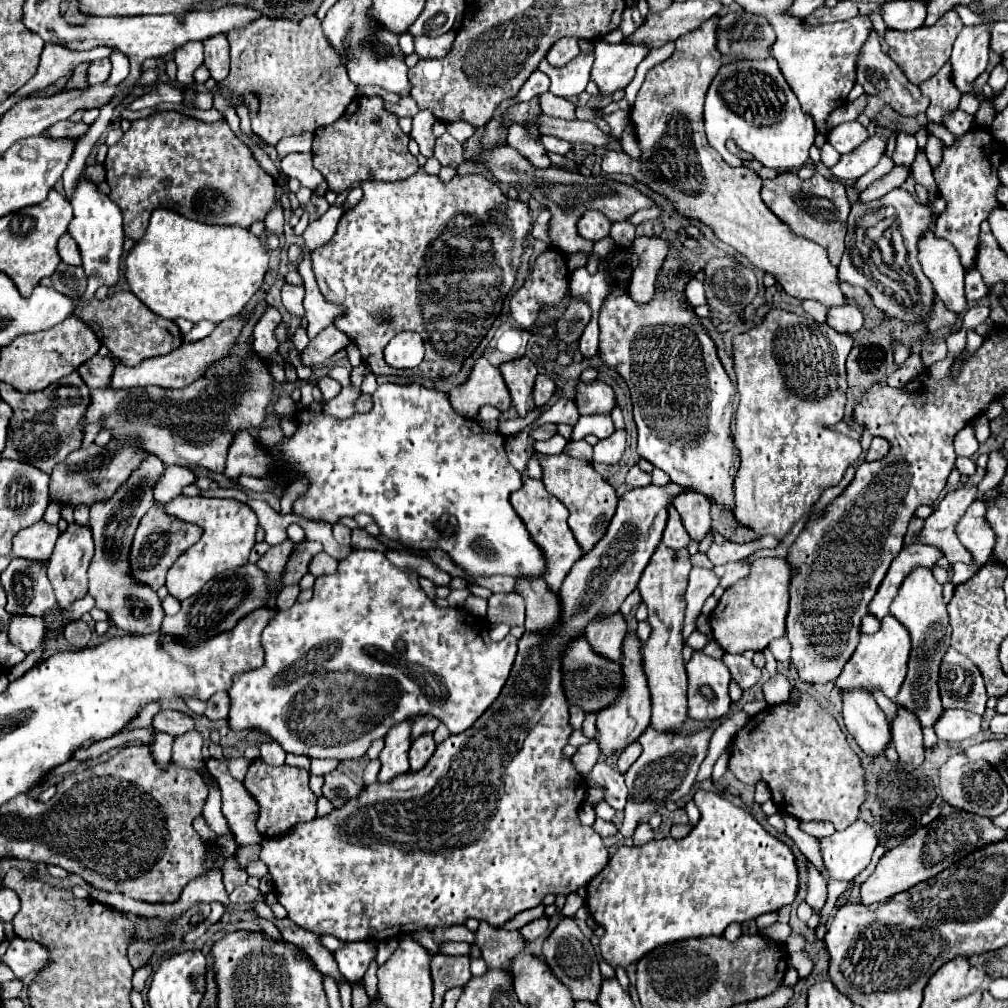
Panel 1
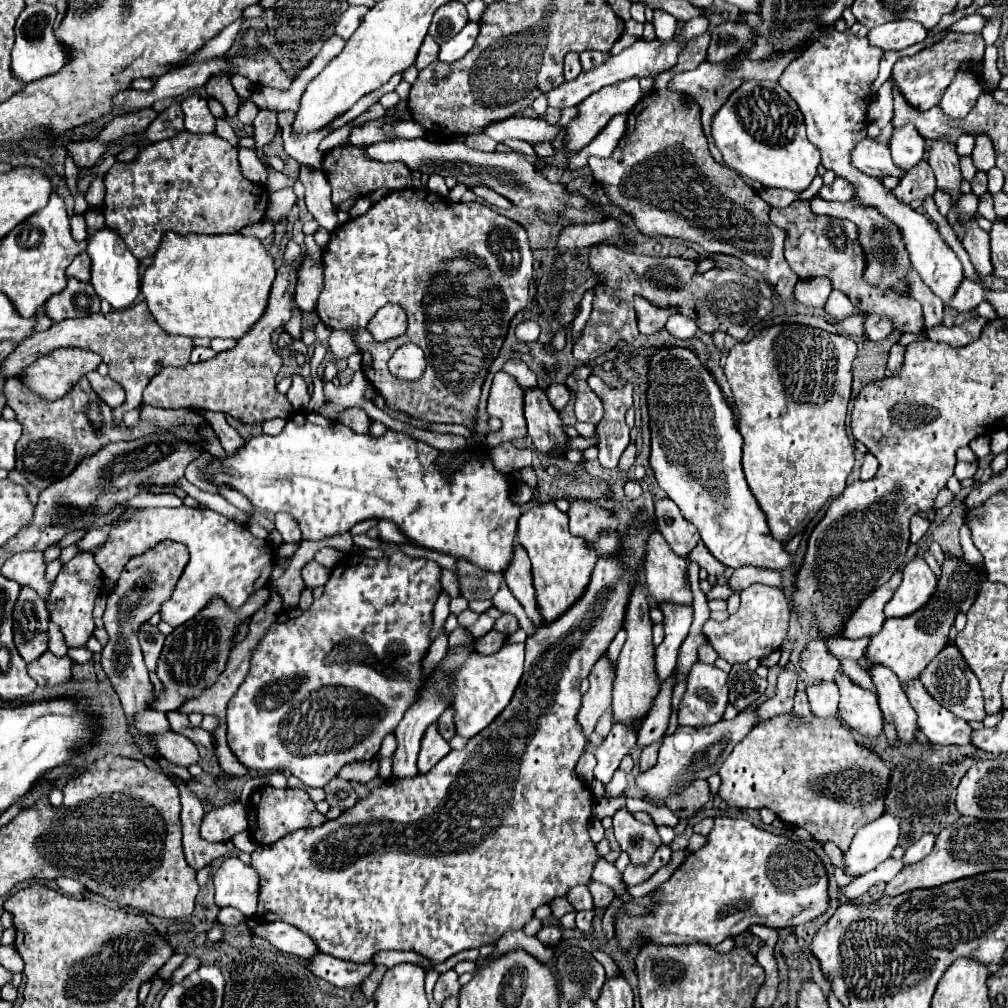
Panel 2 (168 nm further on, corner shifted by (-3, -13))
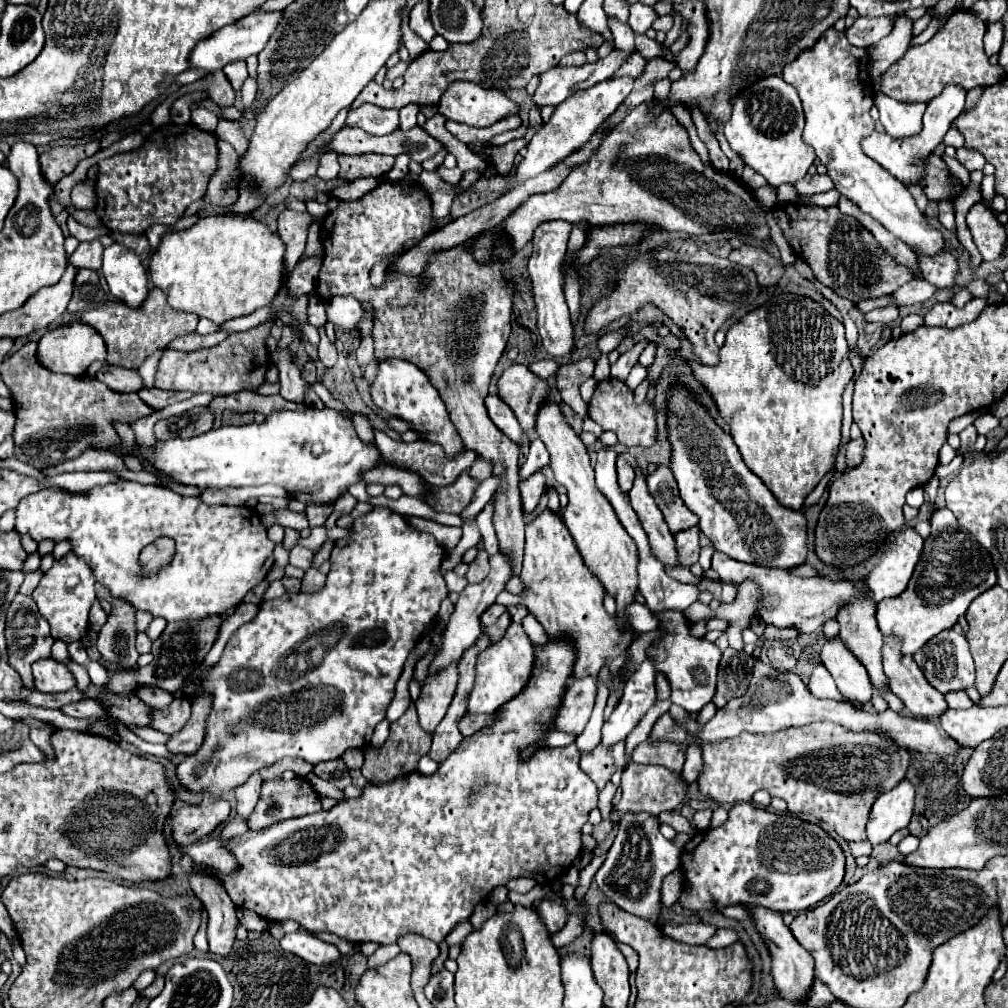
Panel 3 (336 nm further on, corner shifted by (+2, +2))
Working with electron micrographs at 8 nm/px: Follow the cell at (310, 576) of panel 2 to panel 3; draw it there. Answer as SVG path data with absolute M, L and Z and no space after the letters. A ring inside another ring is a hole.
M301 545L293 547L293 549L291 549L291 553L289 553L289 563L291 563L293 567L303 569L303 571L311 565L311 561L313 561L313 553L311 553L309 549L301 547Z

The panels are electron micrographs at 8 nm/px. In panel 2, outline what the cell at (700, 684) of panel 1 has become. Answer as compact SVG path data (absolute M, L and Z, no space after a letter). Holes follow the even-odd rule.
M696 662L690 670L688 690L678 710L680 726L710 726L722 720L728 706L728 674L716 666Z

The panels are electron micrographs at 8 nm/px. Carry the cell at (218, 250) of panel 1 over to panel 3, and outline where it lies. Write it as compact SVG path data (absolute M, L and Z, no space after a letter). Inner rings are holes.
M207 217L193 227L167 233L151 257L149 279L163 289L169 305L225 323L273 301L285 283L285 243L253 217Z

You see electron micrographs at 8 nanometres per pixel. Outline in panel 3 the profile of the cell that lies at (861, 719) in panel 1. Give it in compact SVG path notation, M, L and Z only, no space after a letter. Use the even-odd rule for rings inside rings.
M839 635L833 639L827 639L823 643L821 661L827 667L827 671L831 673L831 677L835 679L839 691L847 699L855 699L861 703L871 701L873 689L871 689L869 675L863 669L863 665L859 663L859 659L855 655L851 655L851 651L847 649L847 645L843 643L843 639Z

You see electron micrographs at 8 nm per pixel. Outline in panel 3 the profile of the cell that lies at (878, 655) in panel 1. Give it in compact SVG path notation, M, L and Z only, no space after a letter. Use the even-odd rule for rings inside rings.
M947 507L937 509L931 515L931 535L925 539L925 547L919 557L919 563L915 565L909 587L899 597L883 599L877 605L879 629L883 631L883 635L901 637L903 639L903 653L915 653L939 631L951 629L959 621L959 617L965 615L971 601L975 597L979 597L981 593L985 593L987 589L991 589L995 583L997 583L997 573L995 573L995 565L993 565L991 555L977 543L977 539L967 529L963 529L957 523L955 515Z

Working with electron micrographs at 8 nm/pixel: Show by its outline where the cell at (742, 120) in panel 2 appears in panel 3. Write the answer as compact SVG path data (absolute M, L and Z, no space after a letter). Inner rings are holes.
M767 77L733 99L733 113L725 123L725 137L745 165L761 173L773 187L779 187L803 179L815 161L813 149L801 139L803 125L805 115L797 91L781 77Z

